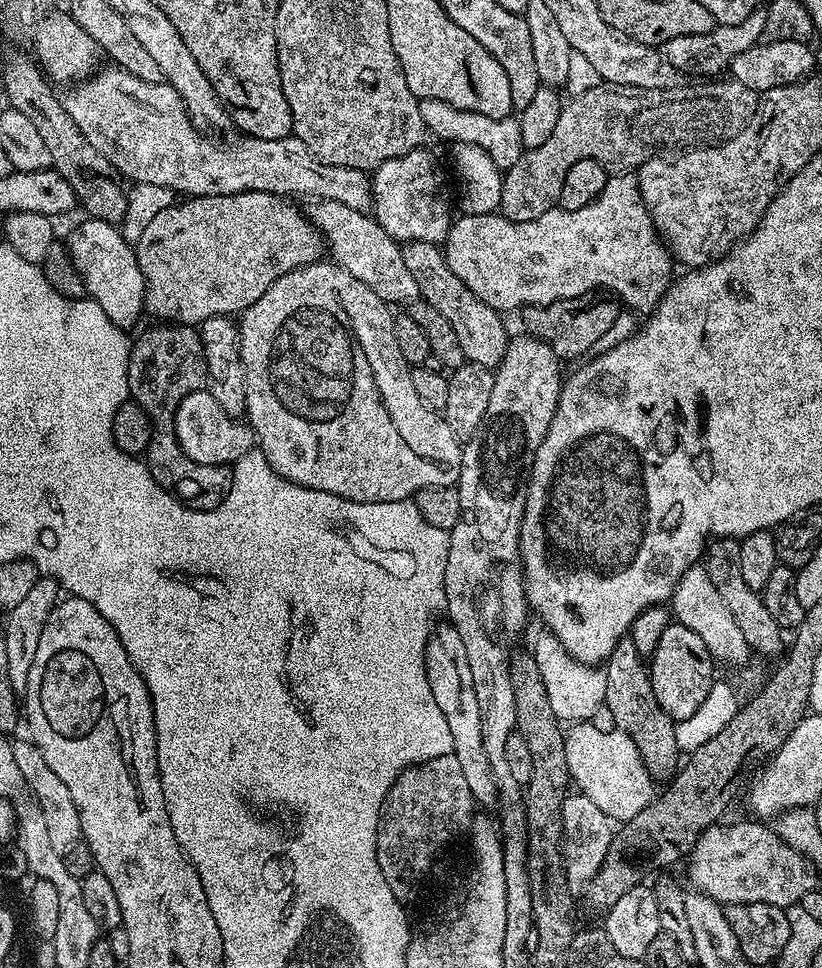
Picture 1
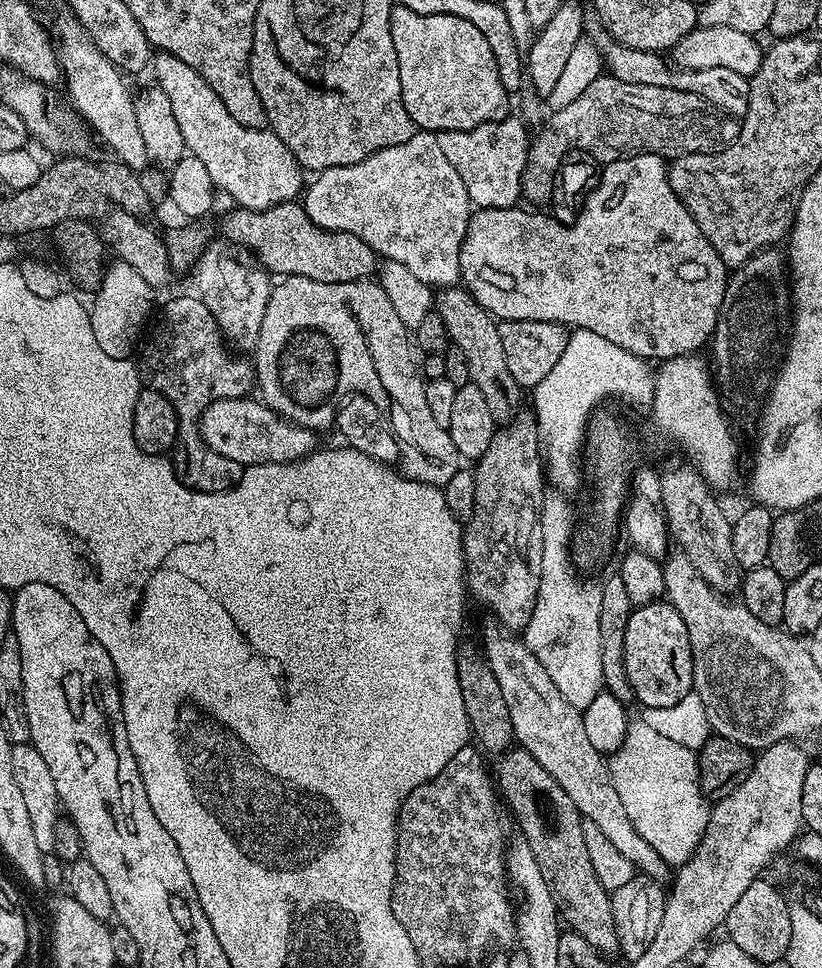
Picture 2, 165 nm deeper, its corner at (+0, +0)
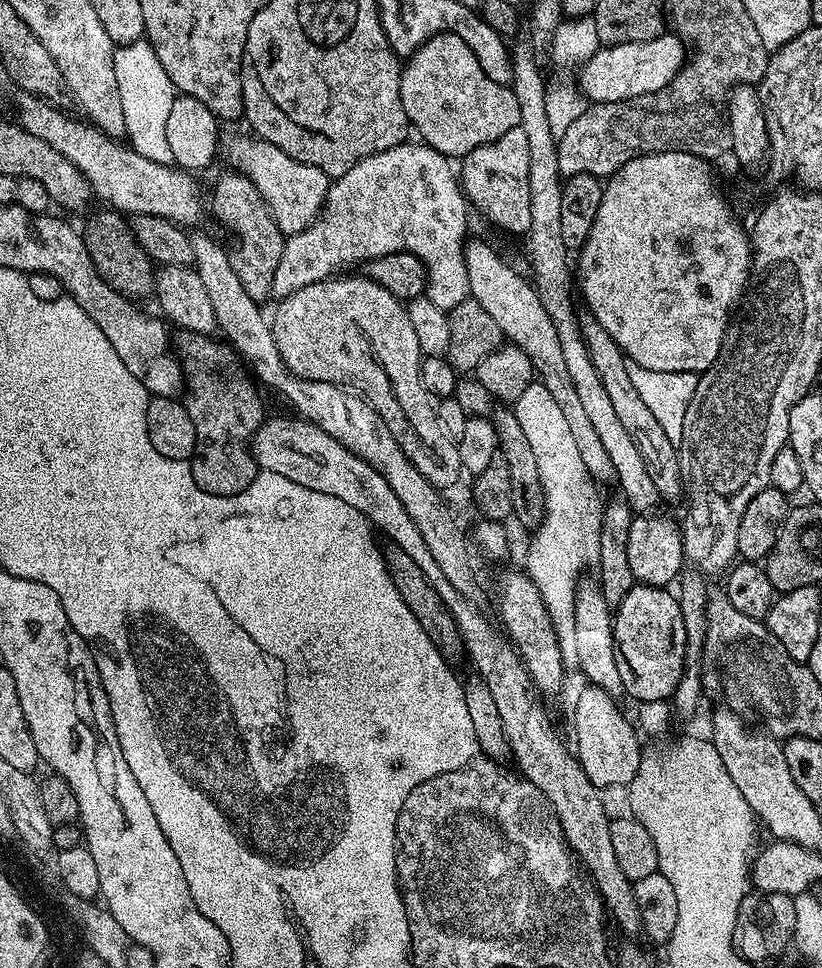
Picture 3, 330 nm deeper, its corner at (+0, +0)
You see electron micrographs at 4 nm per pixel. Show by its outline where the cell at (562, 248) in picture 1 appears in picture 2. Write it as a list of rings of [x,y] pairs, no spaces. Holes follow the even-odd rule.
[[[638,154],[627,156],[603,165],[594,187],[584,199],[584,207],[577,211],[571,222],[561,222],[551,215],[543,216],[543,211],[529,210],[524,206],[515,208],[482,208],[473,211],[468,223],[468,233],[462,242],[460,251],[460,278],[463,287],[467,288],[473,298],[483,306],[497,321],[501,320],[537,320],[538,322],[554,322],[569,329],[581,328],[592,330],[599,337],[630,350],[632,354],[641,356],[649,362],[672,360],[676,356],[690,356],[701,351],[700,347],[707,345],[716,331],[716,323],[720,317],[722,298],[726,294],[729,268],[718,258],[718,250],[710,246],[706,234],[698,230],[698,222],[686,210],[686,206],[674,194],[668,181],[668,164],[665,157],[654,154]]]

